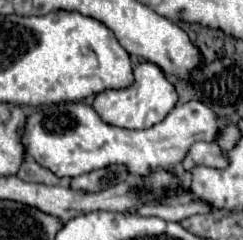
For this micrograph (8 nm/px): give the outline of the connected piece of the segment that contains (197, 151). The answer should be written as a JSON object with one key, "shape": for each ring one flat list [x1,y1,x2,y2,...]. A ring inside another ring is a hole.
{"shape":[[195,142,187,156,183,158,183,168,189,170,191,166,203,164,203,166,227,166,227,162,223,162,223,158,219,158,221,148,215,142]]}

